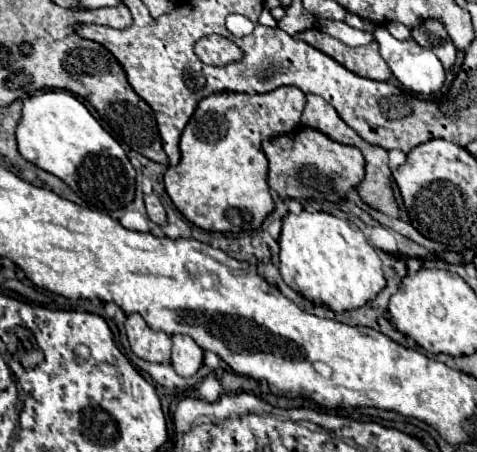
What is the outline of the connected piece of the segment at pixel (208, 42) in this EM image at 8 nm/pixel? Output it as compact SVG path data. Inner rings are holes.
M206 36L196 44L196 54L202 62L214 66L226 66L228 62L236 62L242 58L238 46L222 36Z

